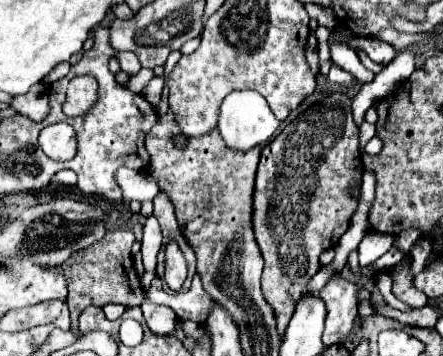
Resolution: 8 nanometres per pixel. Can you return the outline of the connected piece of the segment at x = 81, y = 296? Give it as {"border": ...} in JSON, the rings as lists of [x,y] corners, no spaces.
{"border":[[[118,230],[118,232],[108,232],[100,244],[92,244],[92,248],[84,248],[76,252],[76,256],[70,256],[68,262],[64,262],[64,272],[66,272],[66,282],[68,282],[68,298],[66,304],[70,308],[72,316],[72,332],[80,338],[78,332],[78,318],[88,306],[102,306],[112,303],[130,306],[130,290],[132,290],[132,306],[142,304],[142,286],[140,278],[134,270],[130,248],[134,244],[134,234],[128,230]]]}

